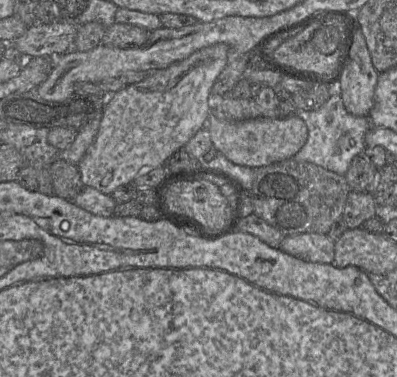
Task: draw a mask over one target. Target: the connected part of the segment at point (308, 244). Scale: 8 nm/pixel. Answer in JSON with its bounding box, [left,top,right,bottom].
[279,234,335,264]

